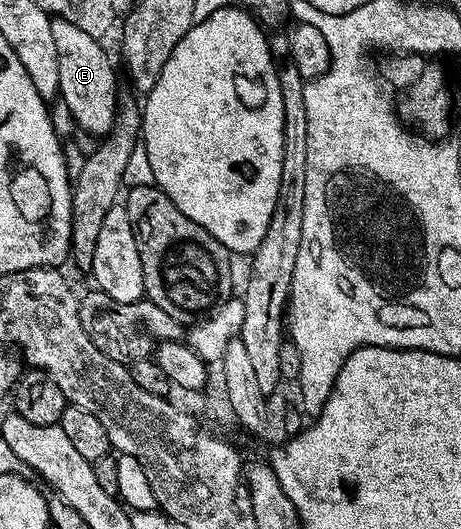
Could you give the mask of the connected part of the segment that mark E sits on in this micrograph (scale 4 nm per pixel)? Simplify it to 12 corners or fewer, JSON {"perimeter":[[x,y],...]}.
{"perimeter":[[53,19],[59,99],[97,138],[115,122],[116,72],[97,37]]}

